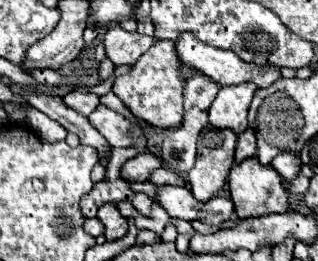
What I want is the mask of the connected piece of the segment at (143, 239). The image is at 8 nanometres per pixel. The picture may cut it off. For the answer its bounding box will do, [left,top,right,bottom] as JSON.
[136,230,161,245]

